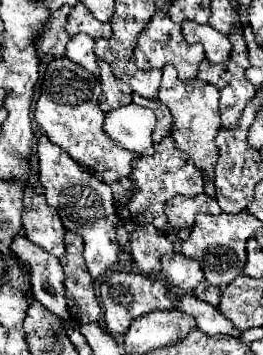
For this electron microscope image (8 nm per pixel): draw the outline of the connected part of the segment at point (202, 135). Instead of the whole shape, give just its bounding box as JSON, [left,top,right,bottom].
[157,65,221,179]

